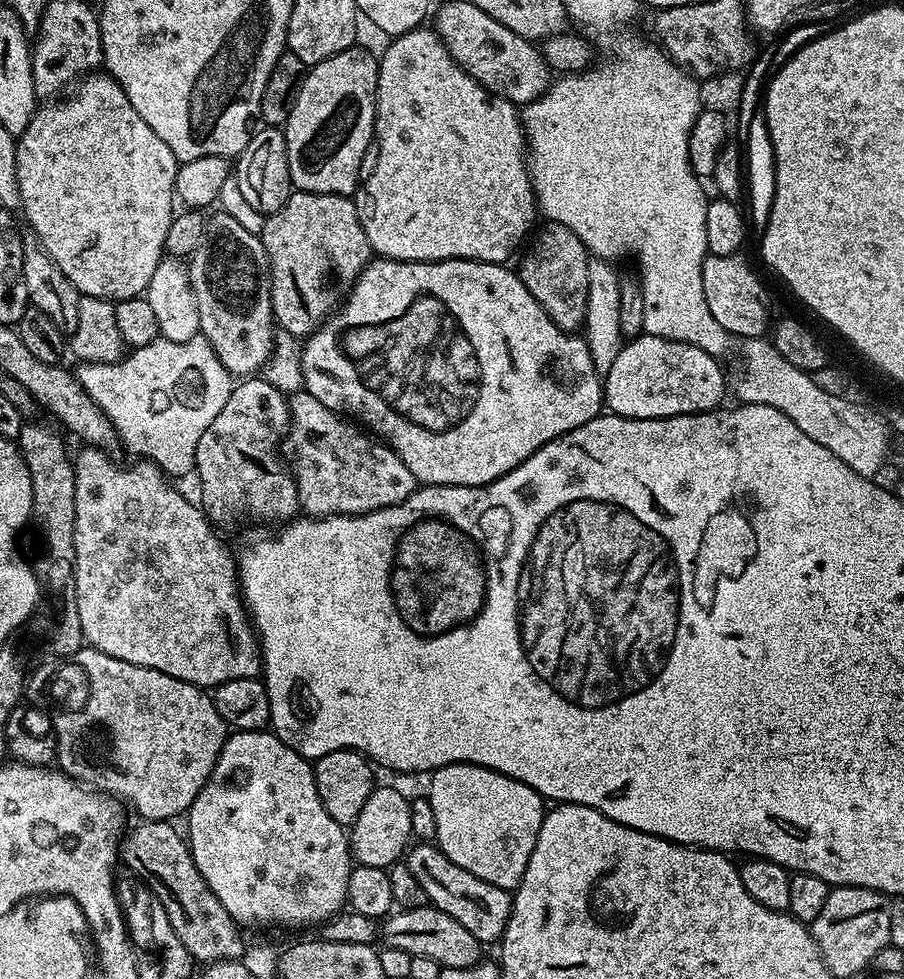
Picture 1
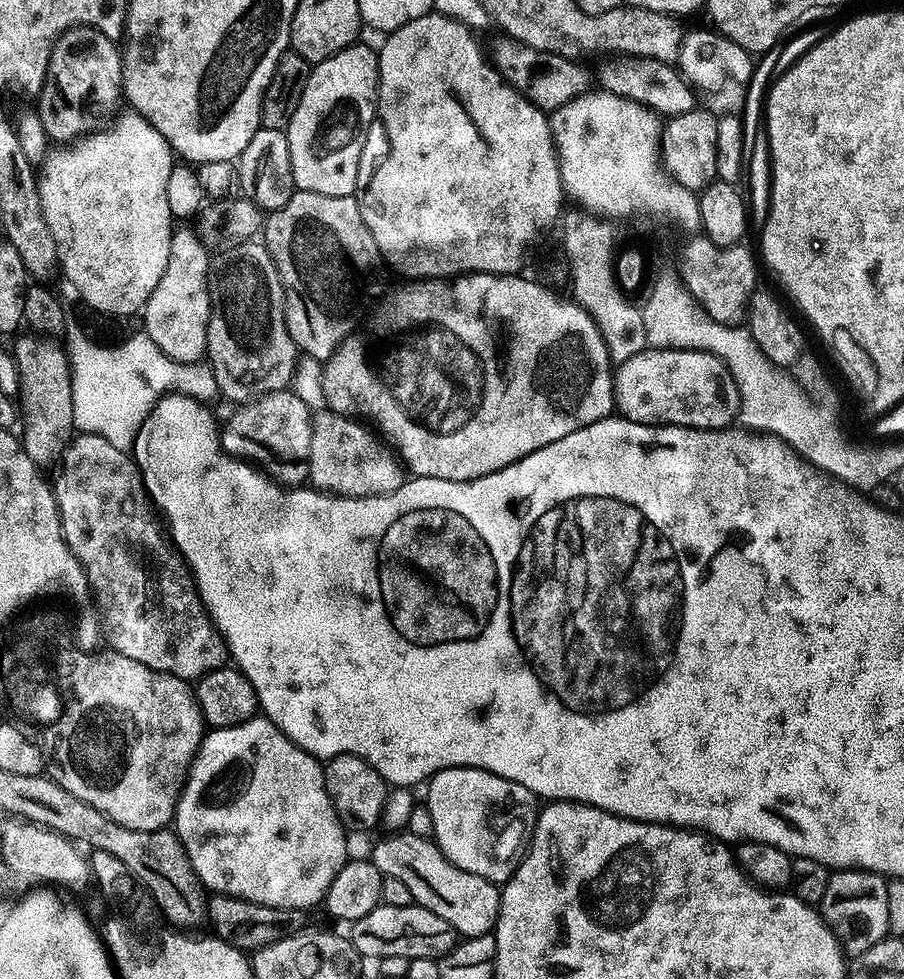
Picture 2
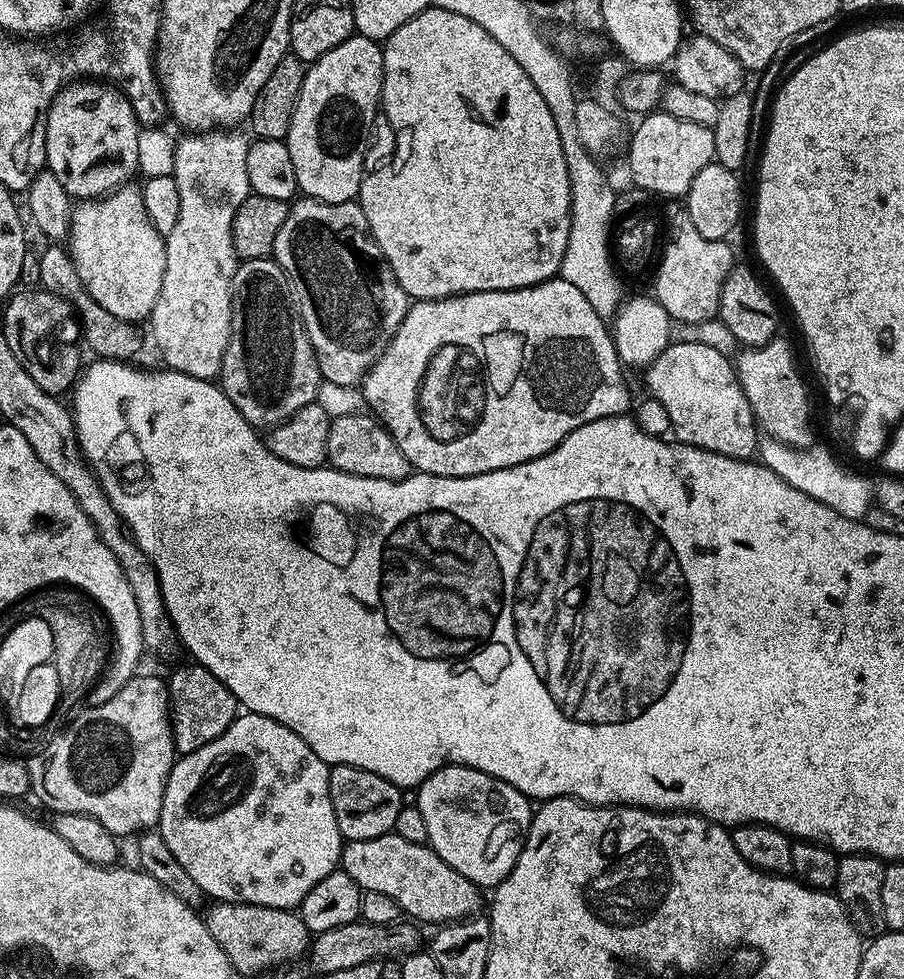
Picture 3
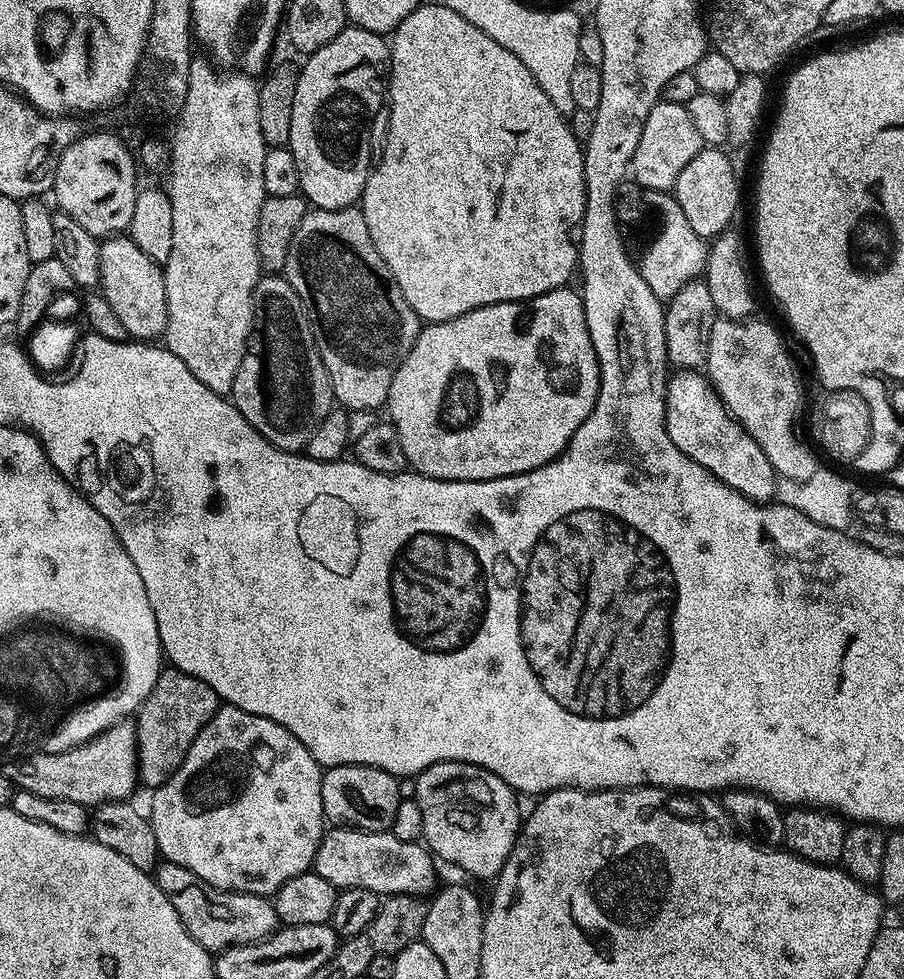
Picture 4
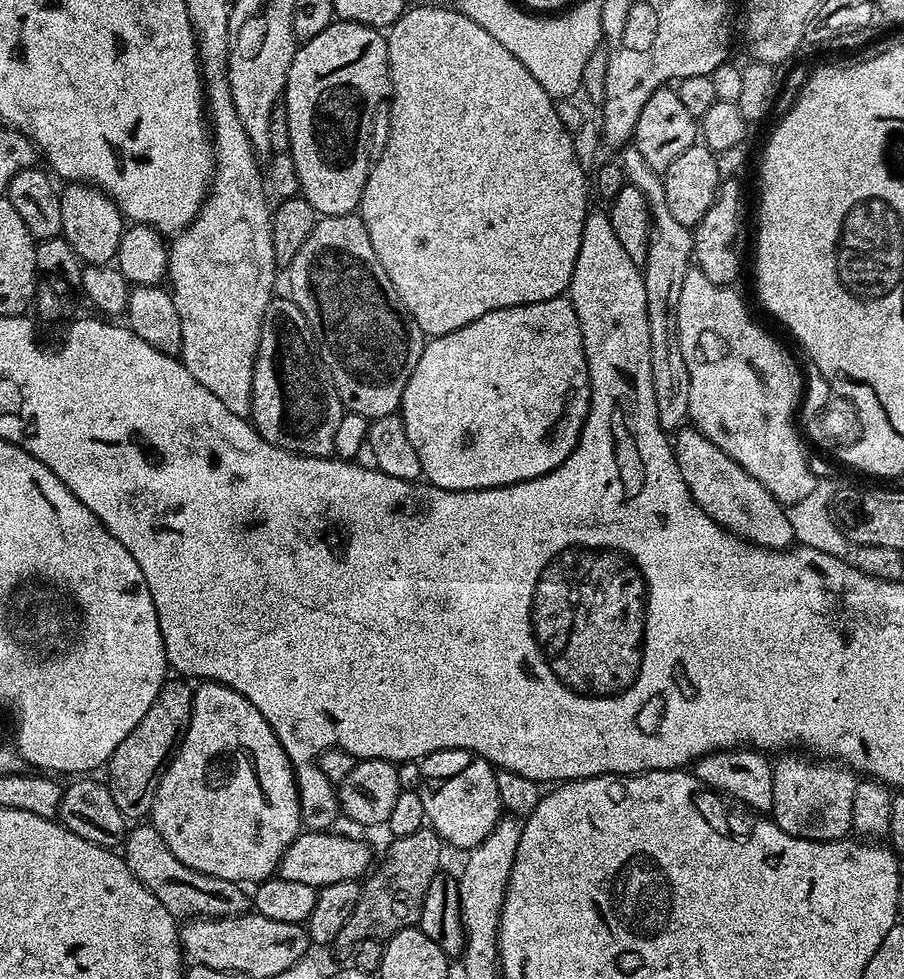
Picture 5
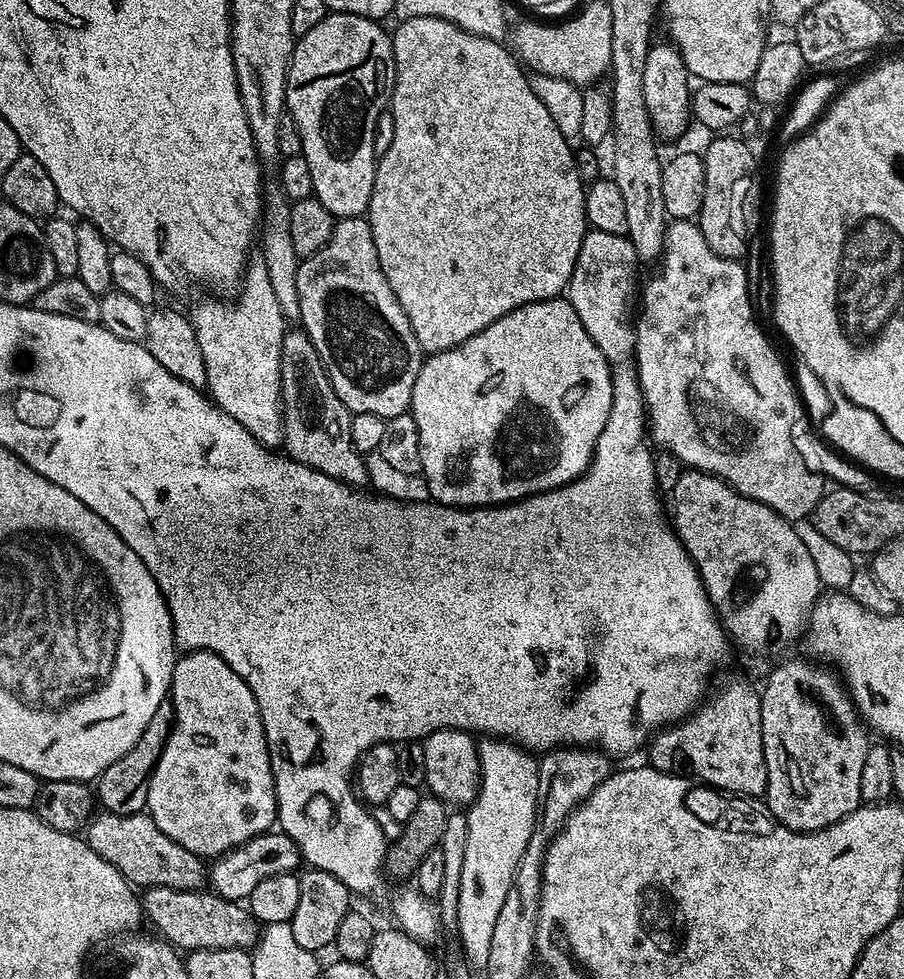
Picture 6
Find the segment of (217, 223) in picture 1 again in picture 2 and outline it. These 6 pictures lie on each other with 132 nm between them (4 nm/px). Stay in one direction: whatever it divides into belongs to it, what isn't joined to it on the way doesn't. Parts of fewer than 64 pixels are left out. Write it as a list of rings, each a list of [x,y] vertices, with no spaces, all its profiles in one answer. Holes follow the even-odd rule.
[[[249,242],[231,249],[227,253],[228,261],[224,264],[224,269],[220,272],[220,277],[215,277],[212,289],[212,313],[210,314],[210,322],[208,323],[208,351],[206,353],[207,363],[212,369],[212,376],[216,379],[216,387],[219,395],[225,396],[228,400],[233,400],[236,406],[248,406],[253,402],[259,402],[265,397],[273,393],[283,392],[293,383],[293,376],[296,374],[298,365],[298,349],[294,338],[290,338],[290,330],[286,326],[286,310],[284,309],[284,287],[280,281],[278,270],[274,266],[274,262],[270,258],[267,248],[260,242]]]

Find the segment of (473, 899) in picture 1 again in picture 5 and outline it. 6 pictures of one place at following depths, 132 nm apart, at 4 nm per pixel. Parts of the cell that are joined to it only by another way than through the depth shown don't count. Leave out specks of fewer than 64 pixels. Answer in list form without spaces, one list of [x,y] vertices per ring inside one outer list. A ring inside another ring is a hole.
[[[304,830],[294,838],[294,842],[290,842],[290,846],[282,854],[278,875],[290,882],[306,882],[306,886],[314,886],[319,890],[334,882],[359,881],[373,867],[373,864],[374,856],[372,860],[371,850],[360,840],[339,836],[336,832]]]

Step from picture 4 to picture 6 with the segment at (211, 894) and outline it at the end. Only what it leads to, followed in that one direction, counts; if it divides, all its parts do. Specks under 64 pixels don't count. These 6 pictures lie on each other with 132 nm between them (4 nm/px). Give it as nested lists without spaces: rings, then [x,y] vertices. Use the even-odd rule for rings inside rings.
[[[101,811],[87,821],[87,828],[86,839],[90,850],[94,850],[94,854],[106,858],[106,862],[110,862],[110,866],[117,868],[125,876],[129,884],[137,889],[170,886],[174,890],[194,890],[199,892],[205,887],[205,861],[199,856],[190,854],[190,850],[178,846],[178,842],[174,842],[174,838],[166,838],[166,834],[162,834],[162,830],[158,830],[158,826],[152,821],[152,817],[144,812],[135,812],[129,816],[119,816],[113,812]]]

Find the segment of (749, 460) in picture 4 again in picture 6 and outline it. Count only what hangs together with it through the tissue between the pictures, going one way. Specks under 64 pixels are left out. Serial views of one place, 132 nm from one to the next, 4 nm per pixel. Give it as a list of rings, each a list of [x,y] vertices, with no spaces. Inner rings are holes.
[[[688,468],[682,472],[677,485],[670,493],[670,499],[672,499],[670,516],[674,521],[674,531],[683,540],[684,549],[688,551],[690,558],[695,562],[696,568],[700,572],[700,580],[704,583],[708,601],[716,609],[716,615],[720,617],[720,623],[723,624],[725,632],[728,633],[731,643],[735,647],[737,644],[738,647],[753,652],[756,656],[768,656],[771,652],[782,651],[787,644],[792,644],[795,640],[797,643],[805,631],[808,615],[811,614],[816,599],[822,595],[822,585],[818,578],[818,570],[814,570],[814,558],[810,558],[810,550],[806,550],[806,546],[802,546],[802,538],[798,538],[793,521],[780,516],[770,506],[759,504],[757,500],[751,500],[749,496],[743,496],[742,493],[734,491],[726,481],[711,476],[708,472],[700,472],[696,468]]]

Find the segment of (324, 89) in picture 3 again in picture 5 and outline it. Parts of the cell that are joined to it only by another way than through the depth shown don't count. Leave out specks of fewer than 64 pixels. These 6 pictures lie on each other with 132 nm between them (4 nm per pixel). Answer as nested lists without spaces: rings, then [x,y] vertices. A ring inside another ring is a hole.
[[[337,19],[322,34],[314,34],[314,38],[303,41],[297,47],[294,54],[294,62],[290,66],[290,74],[286,78],[282,107],[286,110],[286,118],[290,126],[290,146],[288,151],[294,158],[294,166],[298,170],[298,182],[300,183],[300,195],[320,216],[346,216],[355,213],[360,207],[362,190],[368,181],[368,169],[370,167],[370,156],[368,160],[368,139],[372,136],[372,119],[380,108],[380,103],[389,99],[392,91],[392,75],[388,69],[388,42],[385,33],[378,28],[371,28],[368,24],[359,24],[353,20]]]

